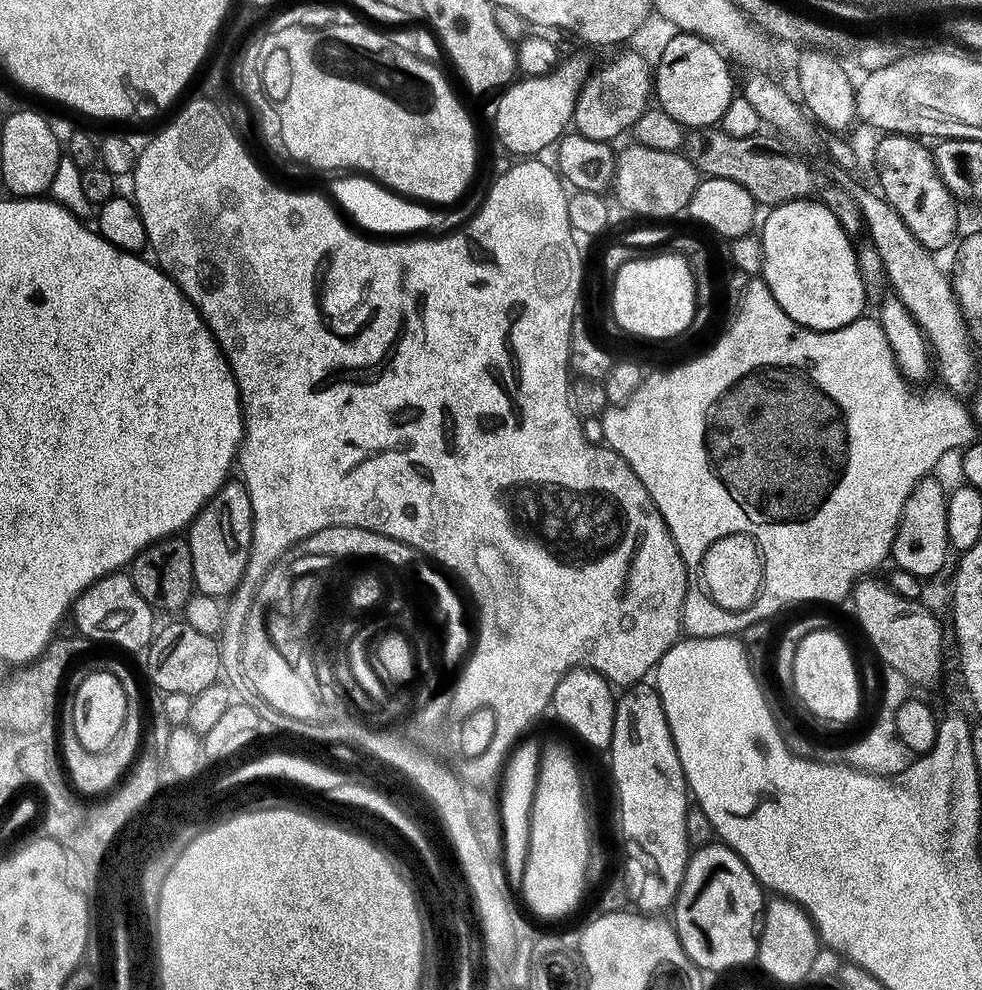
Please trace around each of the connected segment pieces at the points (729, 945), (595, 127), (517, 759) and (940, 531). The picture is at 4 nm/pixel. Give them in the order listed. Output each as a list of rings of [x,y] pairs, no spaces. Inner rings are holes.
[[[713,842],[695,849],[688,857],[682,878],[682,888],[676,895],[674,927],[680,945],[696,963],[697,968],[724,972],[727,968],[740,968],[757,959],[758,933],[766,907],[766,892],[754,878],[750,866],[733,848],[723,842]],[[716,888],[716,900],[728,904],[716,912],[716,925],[708,924],[708,908],[704,904],[692,905],[696,896],[708,896]]]
[[[625,50],[594,72],[595,70],[580,88],[579,98],[572,112],[572,126],[584,138],[611,143],[622,132],[627,133],[649,107],[654,88],[652,70],[636,52]]]
[[[529,735],[516,745],[512,754],[505,763],[502,780],[504,776],[504,788],[502,790],[502,806],[499,805],[498,815],[501,827],[502,839],[502,861],[505,869],[505,879],[507,885],[519,889],[523,885],[525,859],[528,856],[529,846],[529,818],[532,811],[533,794],[536,792],[537,774],[540,772],[540,758],[542,755],[542,747],[540,748],[539,740]]]
[[[933,478],[919,480],[914,486],[914,490],[910,490],[910,498],[906,498],[906,506],[902,506],[902,514],[896,527],[896,533],[894,534],[890,557],[891,563],[896,563],[895,567],[899,571],[909,572],[921,578],[936,578],[941,575],[939,572],[943,570],[944,563],[948,560],[948,552],[950,553],[948,527],[946,526],[948,497],[949,493],[944,492],[939,482]]]

